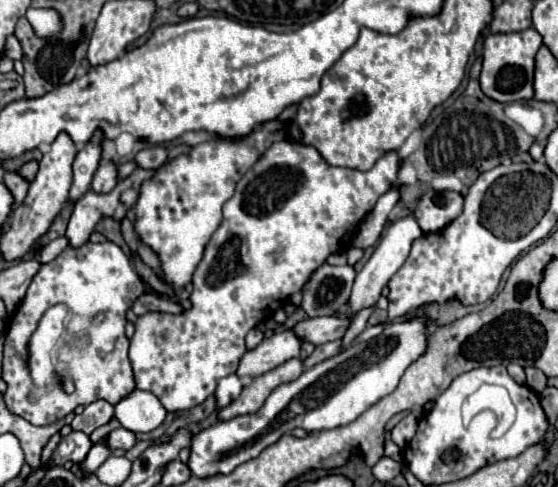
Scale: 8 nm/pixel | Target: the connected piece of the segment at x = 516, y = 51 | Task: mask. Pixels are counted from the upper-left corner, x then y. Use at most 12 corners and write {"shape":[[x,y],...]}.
{"shape":[[542,35],[484,39],[480,87],[500,103],[532,99]]}

